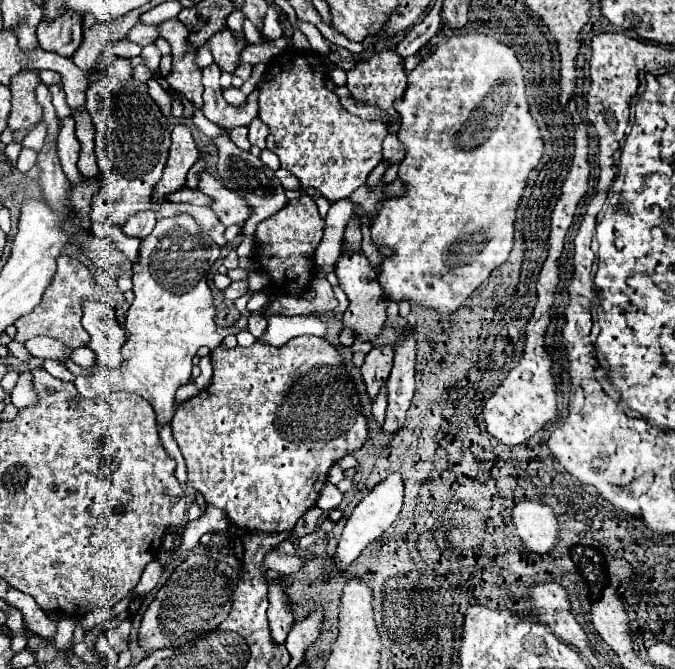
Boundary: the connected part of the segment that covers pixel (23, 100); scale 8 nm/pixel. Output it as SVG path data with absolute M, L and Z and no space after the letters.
M21 71L11 79L11 113L7 119L7 127L11 131L29 129L41 121L41 105L35 101L35 87L39 77L35 71Z

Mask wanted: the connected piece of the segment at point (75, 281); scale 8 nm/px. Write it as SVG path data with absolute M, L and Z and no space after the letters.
M67 255L57 257L57 271L55 271L49 287L45 289L41 303L31 313L27 313L15 321L15 327L17 327L15 339L23 343L35 335L47 335L47 337L59 339L69 349L87 345L89 335L85 335L85 329L81 325L81 315L83 315L81 299L93 297L93 295L105 295L105 291L93 281L89 269L73 257L67 257Z

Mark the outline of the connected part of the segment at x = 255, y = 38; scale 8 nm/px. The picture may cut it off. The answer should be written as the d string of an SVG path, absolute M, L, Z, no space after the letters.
M245 19L243 23L243 31L249 44L258 45L264 42L264 39L261 37L256 27L248 19Z

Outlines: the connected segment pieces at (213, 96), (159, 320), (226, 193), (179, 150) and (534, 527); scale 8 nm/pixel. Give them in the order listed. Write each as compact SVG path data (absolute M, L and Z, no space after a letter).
M211 63L203 69L203 113L209 121L219 123L225 129L233 129L239 125L249 125L253 117L258 115L259 89L256 88L247 98L245 107L231 107L223 99L223 91L219 87L219 75L221 67L217 63Z
M189 215L157 221L153 233L141 241L139 263L133 265L135 301L127 311L129 339L123 345L125 361L117 369L89 367L89 375L77 375L77 391L87 399L109 391L137 393L155 409L160 427L171 421L177 411L177 389L191 381L191 361L197 349L201 345L219 345L227 335L248 330L245 316L228 327L217 327L213 321L213 295L205 275L217 259L219 247L201 235L201 229Z
M207 171L199 175L197 189L211 199L211 209L217 213L219 221L225 227L243 225L251 217L251 211L249 211L245 199L241 199L241 195L237 195L235 191L227 189L219 179L209 175Z
M175 125L171 131L171 149L169 149L169 157L167 157L161 181L153 189L155 205L161 207L171 203L167 195L171 195L173 191L179 191L185 185L185 175L197 159L199 159L199 151L191 137L189 127Z
M523 501L511 509L511 519L519 537L533 553L549 553L557 543L557 519L551 507L539 501Z

